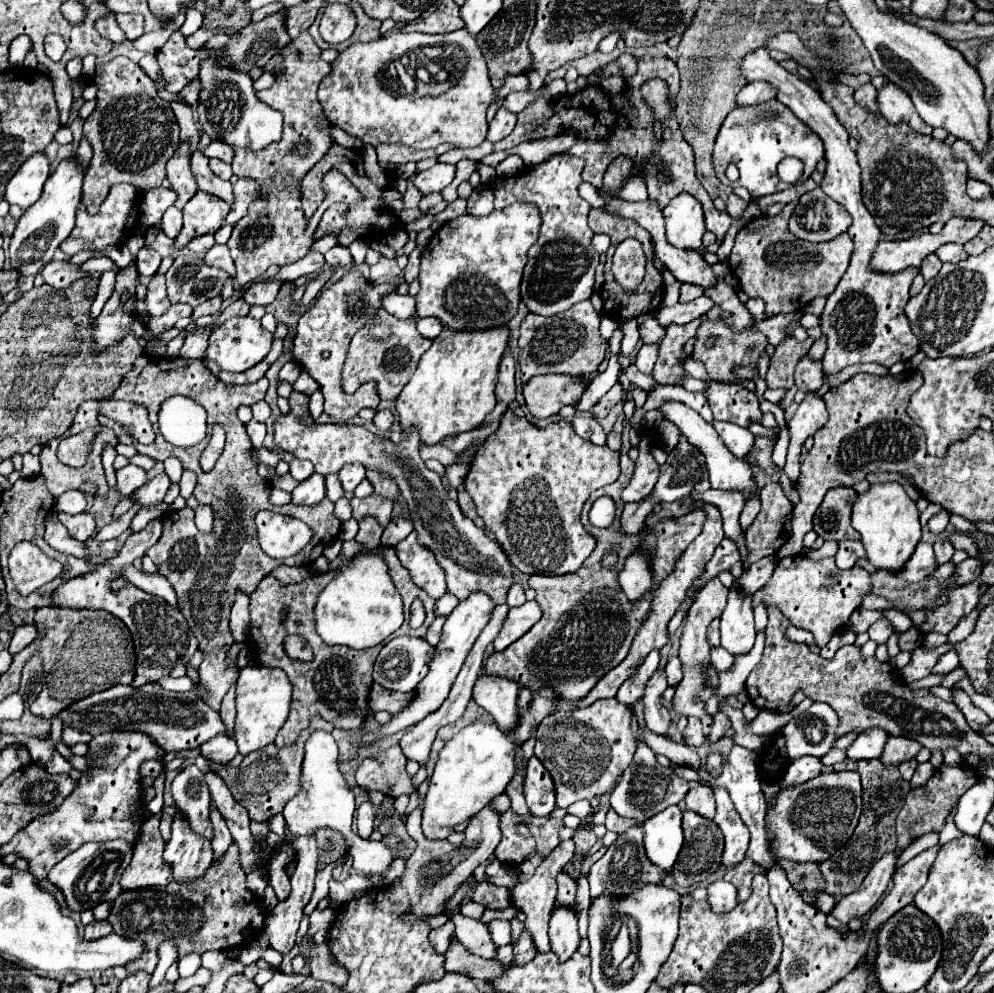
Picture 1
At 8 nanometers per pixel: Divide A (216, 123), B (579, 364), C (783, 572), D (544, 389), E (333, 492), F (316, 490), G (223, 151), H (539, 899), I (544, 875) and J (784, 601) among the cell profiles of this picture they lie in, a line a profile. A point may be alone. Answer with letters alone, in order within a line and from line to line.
A
B
C J
D
E
F
G
H I

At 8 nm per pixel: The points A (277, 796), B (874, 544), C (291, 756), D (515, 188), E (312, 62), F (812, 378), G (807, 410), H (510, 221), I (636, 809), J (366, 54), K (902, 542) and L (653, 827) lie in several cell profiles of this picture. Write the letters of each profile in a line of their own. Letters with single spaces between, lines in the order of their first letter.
A C
B K
D
E
F
G
H
I
J
L

